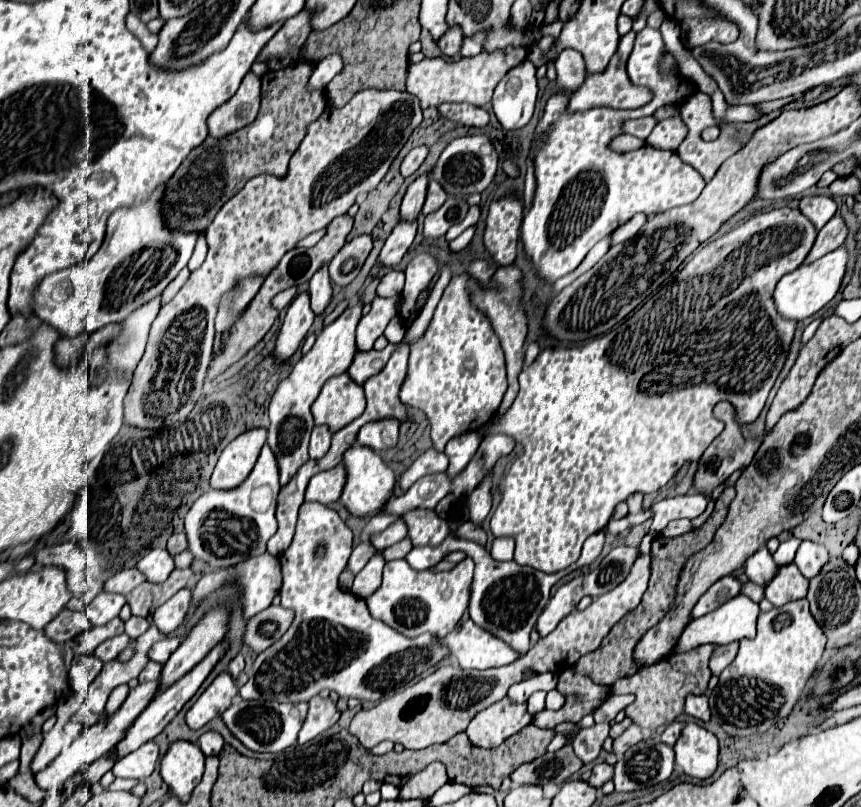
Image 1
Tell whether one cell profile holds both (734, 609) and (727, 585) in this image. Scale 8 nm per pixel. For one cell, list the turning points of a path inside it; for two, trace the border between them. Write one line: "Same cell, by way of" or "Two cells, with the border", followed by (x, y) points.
Two cells, with the border (690, 620), (696, 620), (708, 615), (708, 613), (720, 608), (726, 601), (732, 600), (740, 593)

